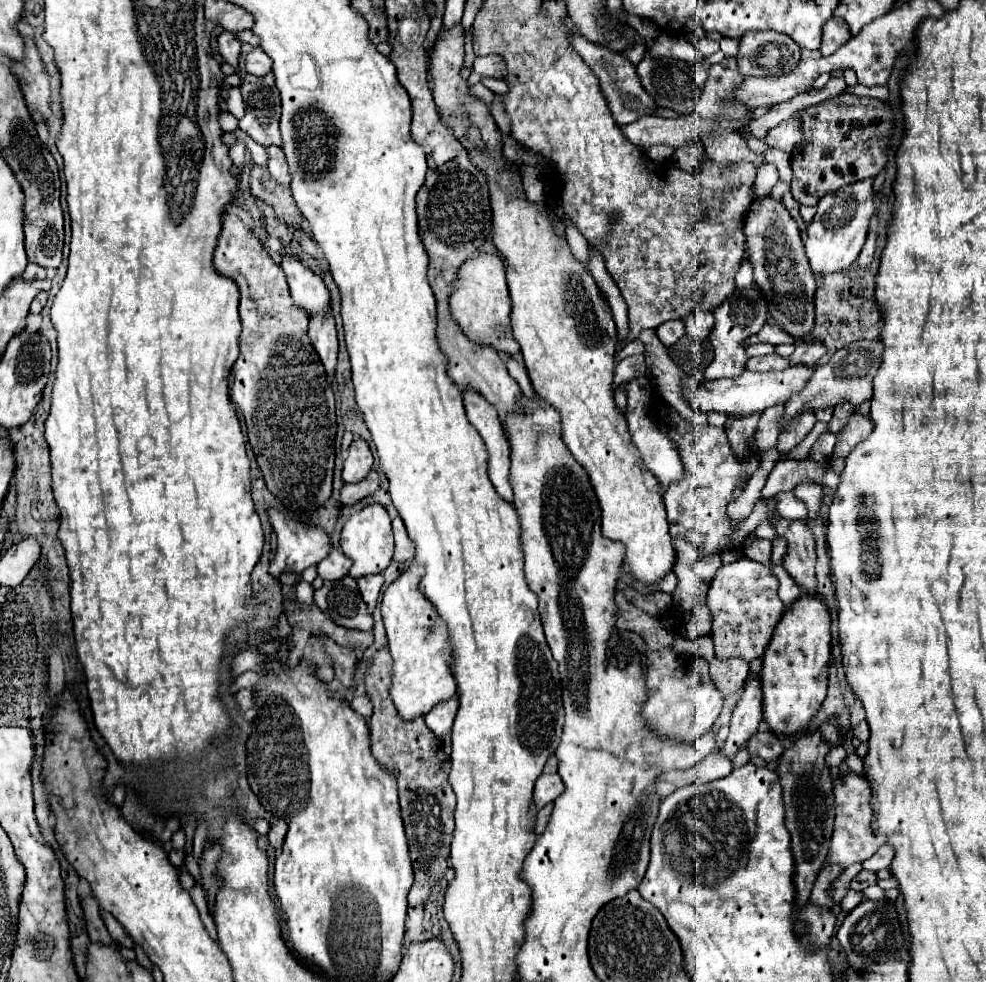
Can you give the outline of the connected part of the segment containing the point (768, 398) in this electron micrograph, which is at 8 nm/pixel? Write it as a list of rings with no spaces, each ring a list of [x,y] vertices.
[[[789,365],[783,371],[769,371],[769,373],[753,373],[753,371],[743,371],[739,377],[731,379],[717,379],[717,381],[705,381],[705,383],[695,383],[693,379],[685,379],[685,397],[691,401],[691,405],[697,411],[709,413],[709,411],[719,411],[729,417],[749,417],[753,413],[761,413],[767,407],[775,403],[785,403],[789,395],[801,391],[805,383],[811,379],[813,367],[805,365]]]

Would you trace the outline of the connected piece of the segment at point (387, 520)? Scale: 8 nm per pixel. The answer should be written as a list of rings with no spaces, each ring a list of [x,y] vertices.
[[[373,503],[373,505],[363,507],[361,511],[353,513],[349,517],[349,521],[343,525],[341,549],[353,561],[353,567],[349,571],[351,577],[359,579],[365,575],[385,571],[389,567],[389,563],[393,561],[393,549],[395,549],[393,533],[391,533],[391,517],[389,517],[387,509],[379,503]]]

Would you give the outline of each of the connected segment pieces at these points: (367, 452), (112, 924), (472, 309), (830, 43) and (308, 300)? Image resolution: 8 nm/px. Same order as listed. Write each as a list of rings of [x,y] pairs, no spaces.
[[[355,437],[355,441],[349,447],[349,457],[345,459],[343,467],[343,481],[345,483],[357,483],[367,477],[367,473],[373,467],[373,455],[365,439]]]
[[[101,911],[101,917],[103,917],[103,921],[105,921],[105,925],[107,925],[107,931],[109,931],[109,935],[113,937],[113,939],[117,939],[117,941],[121,941],[121,945],[123,947],[127,947],[127,949],[131,949],[133,947],[133,941],[125,935],[125,929],[123,929],[123,925],[111,915],[111,913],[107,913],[107,911]]]
[[[479,253],[463,263],[455,281],[455,291],[451,295],[451,313],[471,341],[489,345],[507,355],[517,355],[521,351],[509,327],[511,297],[505,281],[505,265],[499,255]]]
[[[831,17],[829,23],[825,23],[823,27],[823,43],[821,43],[821,53],[823,55],[831,55],[835,53],[841,45],[845,45],[851,37],[849,25],[843,19]]]
[[[283,253],[279,265],[287,275],[291,297],[301,309],[313,315],[329,307],[329,289],[321,275],[317,275],[307,265],[303,265],[295,255],[287,255],[287,253]]]

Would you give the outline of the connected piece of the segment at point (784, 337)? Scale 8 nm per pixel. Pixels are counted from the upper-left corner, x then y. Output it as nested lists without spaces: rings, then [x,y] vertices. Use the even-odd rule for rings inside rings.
[[[765,323],[765,327],[753,335],[753,339],[749,339],[749,345],[753,343],[771,343],[771,345],[781,345],[781,343],[789,343],[789,345],[795,345],[797,339],[785,331],[781,331],[779,327],[773,327],[769,323]]]

